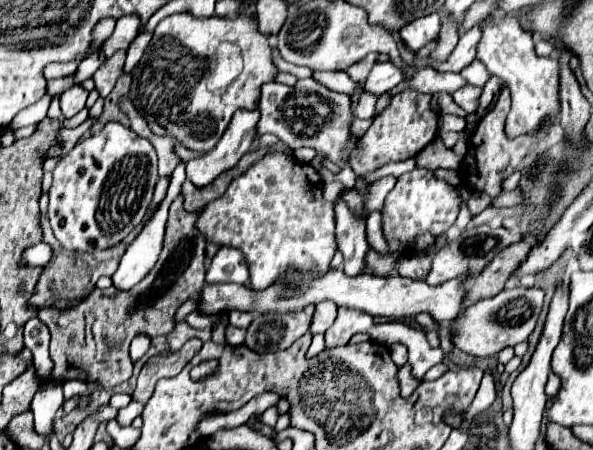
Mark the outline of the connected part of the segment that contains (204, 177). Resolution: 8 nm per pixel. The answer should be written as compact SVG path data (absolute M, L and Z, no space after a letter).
M258 109L234 113L226 133L222 135L222 141L218 141L218 145L210 153L188 161L186 177L198 189L202 189L210 185L222 171L234 167L240 157L250 151L250 145L254 143L254 127L259 119Z

